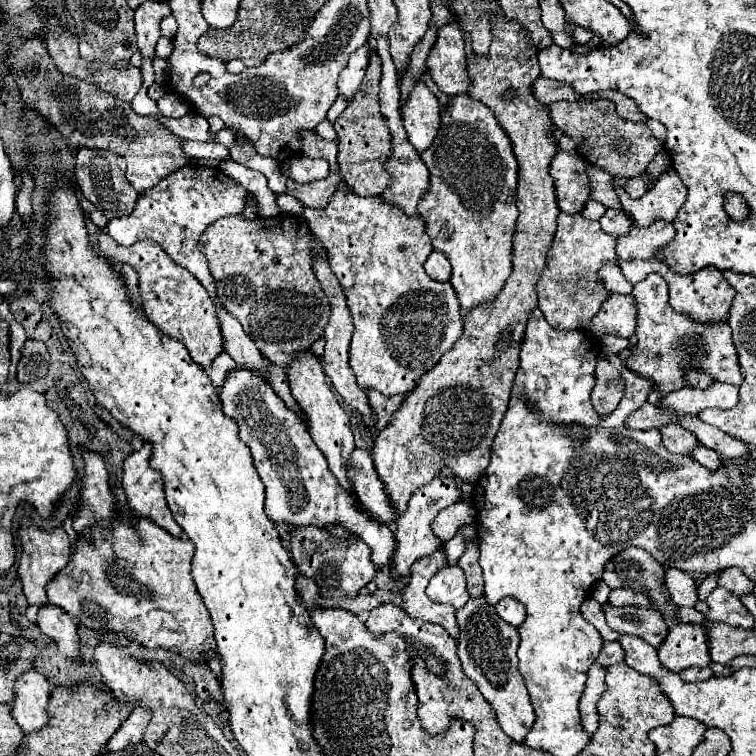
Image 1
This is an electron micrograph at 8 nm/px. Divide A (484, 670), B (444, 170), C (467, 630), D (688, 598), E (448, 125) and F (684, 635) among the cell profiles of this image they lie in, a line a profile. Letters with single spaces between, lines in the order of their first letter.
A C
B E
D
F

